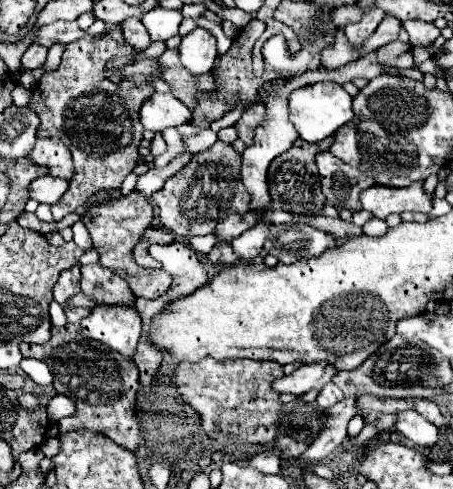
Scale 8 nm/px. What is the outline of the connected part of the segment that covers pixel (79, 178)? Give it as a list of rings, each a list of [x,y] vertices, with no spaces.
[[[93,36],[75,40],[63,52],[61,66],[51,74],[41,76],[37,84],[41,92],[33,92],[31,96],[29,108],[41,118],[37,136],[57,136],[73,154],[75,176],[71,178],[71,186],[63,198],[51,206],[55,222],[75,212],[75,208],[95,192],[119,190],[125,176],[133,172],[139,162],[139,144],[143,140],[139,108],[153,94],[153,86],[113,84],[109,80],[105,82],[103,74],[105,62],[109,58],[125,54],[129,54],[129,50],[117,44],[111,36],[107,36],[103,44]]]

